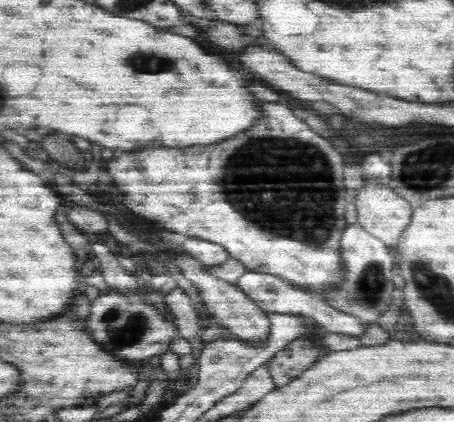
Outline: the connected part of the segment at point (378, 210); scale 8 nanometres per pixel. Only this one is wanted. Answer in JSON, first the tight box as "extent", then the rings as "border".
{"extent":[354,178,412,250],"border":[[[363,178],[360,188],[354,194],[354,206],[356,206],[357,223],[372,235],[382,239],[393,250],[400,232],[408,226],[412,205],[410,205],[400,193],[390,187],[386,181]]]}

